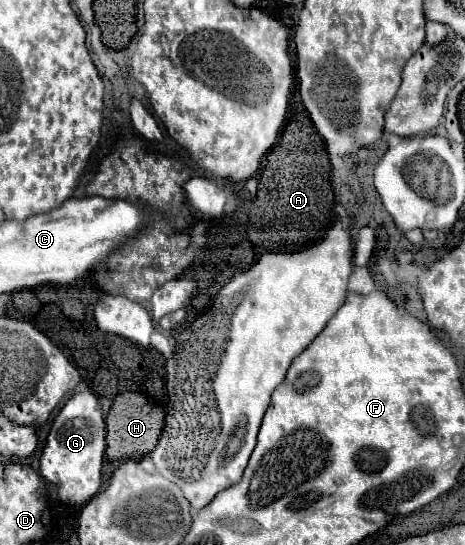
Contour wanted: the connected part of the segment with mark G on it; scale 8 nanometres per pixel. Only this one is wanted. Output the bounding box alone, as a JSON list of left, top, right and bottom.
[41,391,105,505]

